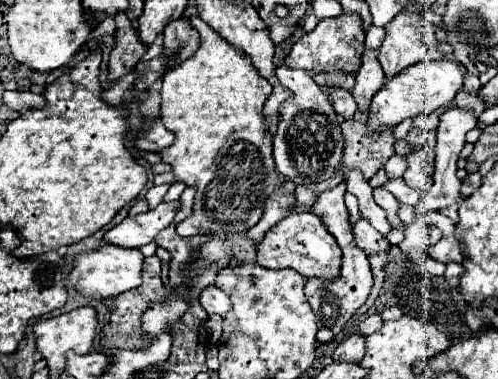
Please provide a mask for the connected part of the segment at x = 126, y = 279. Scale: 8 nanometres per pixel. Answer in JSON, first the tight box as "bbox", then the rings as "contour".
{"bbox":[70,245,144,299],"contour":[[[104,245],[100,251],[80,253],[74,257],[74,265],[70,271],[72,287],[90,299],[110,299],[128,289],[140,285],[140,269],[142,269],[144,255],[138,249],[122,249],[116,245]]]}

